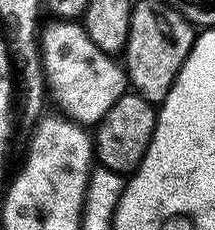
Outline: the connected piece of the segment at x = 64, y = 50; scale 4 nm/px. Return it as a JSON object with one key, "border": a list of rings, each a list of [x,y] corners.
{"border":[[[54,20],[40,30],[42,67],[48,96],[58,105],[64,116],[78,125],[96,127],[101,120],[123,99],[130,88],[129,79],[122,62],[116,56],[109,56],[91,41],[84,24],[77,21]]]}

